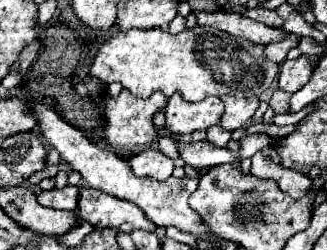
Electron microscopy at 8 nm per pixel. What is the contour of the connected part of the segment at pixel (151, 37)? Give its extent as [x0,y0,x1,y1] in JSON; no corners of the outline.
[91,27,281,103]

